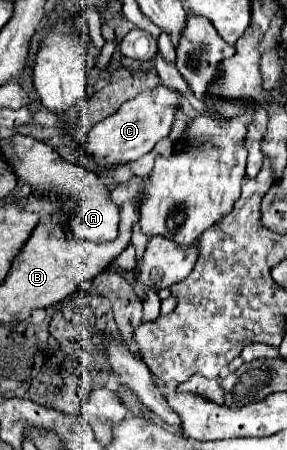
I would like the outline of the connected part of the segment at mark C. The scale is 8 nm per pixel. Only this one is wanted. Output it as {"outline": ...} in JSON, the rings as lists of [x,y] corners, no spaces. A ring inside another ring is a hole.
{"outline":[[[159,85],[151,91],[143,91],[135,99],[123,103],[117,113],[99,121],[83,141],[81,149],[85,155],[93,157],[99,167],[117,167],[125,163],[133,163],[139,157],[147,155],[157,141],[169,135],[173,125],[173,115],[181,103],[181,95],[177,91],[169,91],[165,85]]]}

